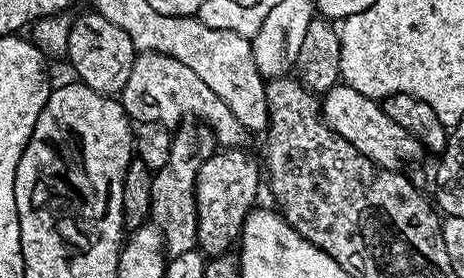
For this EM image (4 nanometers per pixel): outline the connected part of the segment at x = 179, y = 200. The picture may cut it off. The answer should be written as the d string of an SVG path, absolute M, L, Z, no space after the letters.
M185 119L172 131L170 157L166 165L154 172L152 177L151 222L162 233L169 256L190 253L197 250L198 213L196 212L196 182L198 169L217 151L218 144L214 133L199 119Z

